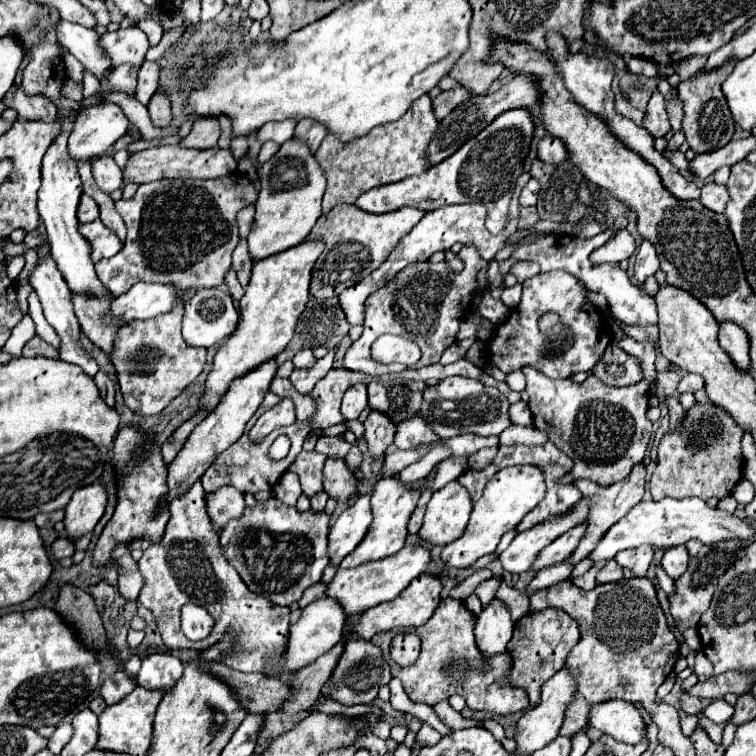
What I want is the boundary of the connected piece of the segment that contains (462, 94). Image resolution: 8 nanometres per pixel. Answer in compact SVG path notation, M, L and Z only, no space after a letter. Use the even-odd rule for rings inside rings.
M461 87L443 91L439 97L433 99L433 109L435 109L437 119L445 119L455 109L455 105L459 105L459 101L467 101L467 99L471 99L471 93L463 91Z

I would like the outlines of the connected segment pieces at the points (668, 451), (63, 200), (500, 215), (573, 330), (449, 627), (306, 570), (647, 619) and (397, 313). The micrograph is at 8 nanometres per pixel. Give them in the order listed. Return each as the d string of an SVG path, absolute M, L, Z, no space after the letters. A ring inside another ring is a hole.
M699 403L691 407L685 415L683 425L677 431L665 433L659 443L657 469L649 483L653 499L723 499L731 495L735 483L741 479L741 435L743 429L721 407L709 407Z
M67 121L67 133L61 133L55 143L47 149L43 157L43 171L41 171L41 189L39 189L39 215L47 227L47 237L51 245L51 257L57 263L57 269L61 271L63 279L69 285L69 291L75 295L85 297L107 297L109 301L115 299L115 295L101 283L101 279L95 273L93 261L91 261L91 243L79 233L79 197L83 193L81 177L77 173L75 161L67 157L67 137L73 127L73 121Z
M511 109L495 117L475 139L467 141L457 153L447 161L441 161L427 169L419 177L403 179L395 185L375 187L355 201L357 207L369 213L389 213L405 205L417 207L423 211L435 211L443 205L453 203L483 203L487 205L487 223L485 227L497 235L509 221L509 201L517 183L517 177L523 173L523 163L529 155L529 145L533 139L533 119L529 109Z
M565 271L537 273L523 281L521 303L489 339L485 349L487 359L493 361L503 373L521 369L523 365L533 365L547 377L555 379L565 379L577 371L591 371L595 361L603 355L603 349L609 345L599 343L599 337L609 337L609 327L605 323L603 329L601 321L601 315L585 299L585 287L581 281ZM545 311L557 311L561 315L561 323L549 335L541 335L537 329L537 321Z
M445 597L435 609L433 617L419 627L403 627L379 633L371 639L383 651L383 657L389 657L389 643L399 633L415 633L421 639L421 657L411 667L399 667L393 659L389 661L391 675L401 677L407 697L413 703L435 705L451 695L461 695L467 701L471 711L489 711L495 715L511 715L525 711L529 707L527 695L521 689L505 687L497 683L499 675L505 675L511 667L511 657L507 653L499 653L493 657L485 657L475 643L475 615L463 605L463 601Z
M273 497L255 509L247 507L243 521L231 521L227 529L221 529L219 537L227 561L237 569L253 593L263 595L275 605L291 605L323 575L329 561L327 531L329 515L309 511L299 513L295 507Z
M565 579L531 595L533 611L547 607L563 609L579 621L581 627L581 639L567 657L567 667L577 675L579 693L565 713L561 735L573 737L585 727L593 705L611 699L623 699L641 707L651 707L655 703L657 687L673 671L679 657L679 643L667 625L651 579L621 579L597 585L591 591L579 589L571 579Z
M463 245L463 249L457 253L457 257L463 261L461 271L451 271L447 261L441 263L411 263L405 269L397 273L385 287L381 287L377 293L371 293L365 301L365 329L357 341L351 343L351 347L345 353L343 365L353 371L363 371L367 375L383 375L391 373L390 364L376 362L371 358L371 345L373 341L383 335L399 335L405 339L411 339L421 349L421 359L411 365L411 369L419 369L425 365L433 365L439 361L443 351L457 341L459 325L465 321L465 317L473 311L473 297L477 291L485 291L489 287L487 281L487 269L489 263L479 257L475 245Z

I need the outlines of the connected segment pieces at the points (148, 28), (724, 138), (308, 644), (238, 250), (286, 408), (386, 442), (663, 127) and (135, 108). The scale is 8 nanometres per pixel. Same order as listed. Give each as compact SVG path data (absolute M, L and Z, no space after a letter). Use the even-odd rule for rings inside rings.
M143 21L137 25L141 31L145 31L147 39L149 39L149 45L157 45L161 41L161 35L163 35L163 27L155 21Z
M731 59L731 61L727 61L727 65L721 65L719 69L711 69L711 71L705 71L705 73L699 71L699 75L693 75L693 77L681 81L679 87L677 87L679 101L683 103L683 111L685 111L683 121L681 121L681 131L685 133L687 143L695 153L715 151L715 149L727 145L731 141L731 137L733 137L735 121L733 121L731 113L729 113L725 95L721 91L721 83L733 71L735 63L737 61Z
M323 597L313 601L301 611L301 619L291 625L291 641L287 645L287 657L283 657L283 669L301 669L319 655L327 653L343 635L343 623L345 623L345 613L343 607L337 599L333 597Z
M241 239L239 245L233 251L233 269L237 271L237 279L239 279L239 283L243 287L249 283L251 267L253 267L253 261L251 261L251 257L247 253L247 239Z
M285 397L279 401L279 405L275 405L257 419L253 429L249 431L249 437L253 443L261 443L275 427L287 427L293 423L295 423L295 405L289 397Z
M371 411L369 417L365 419L365 441L369 445L369 451L373 455L383 455L385 449L393 443L393 435L395 435L395 421L379 411Z
M659 91L653 93L649 99L645 117L643 117L643 127L653 135L653 137L663 137L671 127L669 127L669 115L665 109L665 99Z
M105 93L105 99L107 101L113 101L117 103L123 113L131 119L131 123L135 123L135 127L141 131L143 139L157 139L157 137L167 137L165 131L167 129L159 129L159 127L153 127L151 119L149 119L149 113L147 107L135 101L135 99L129 99L127 95L123 93Z

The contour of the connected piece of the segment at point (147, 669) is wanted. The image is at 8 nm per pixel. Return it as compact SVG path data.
M153 653L143 659L143 665L137 673L137 683L145 689L165 689L183 675L183 663L169 653Z

